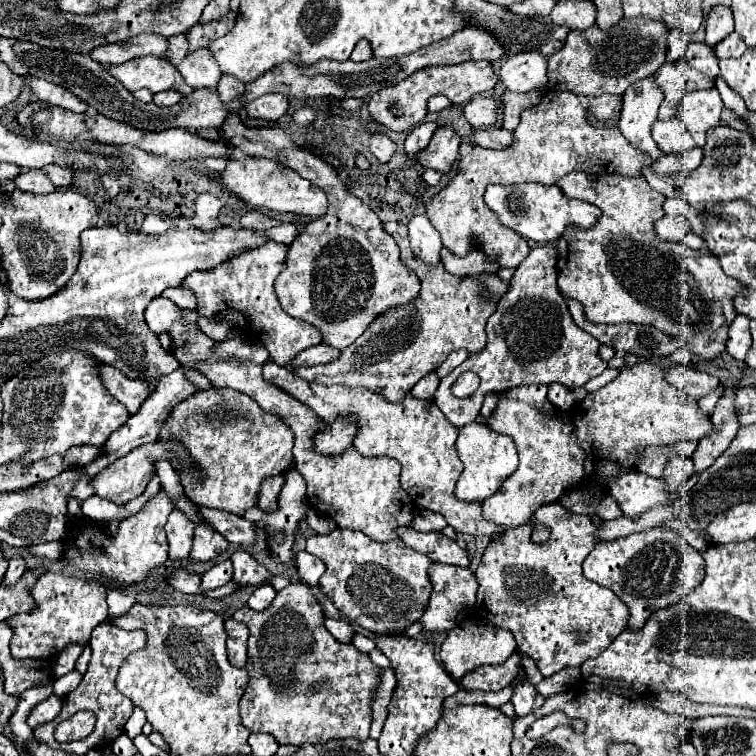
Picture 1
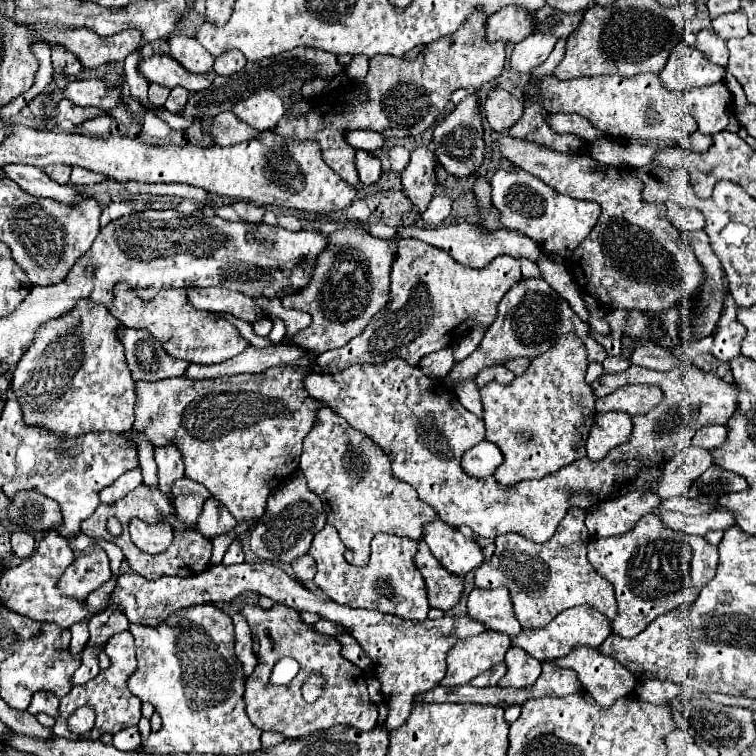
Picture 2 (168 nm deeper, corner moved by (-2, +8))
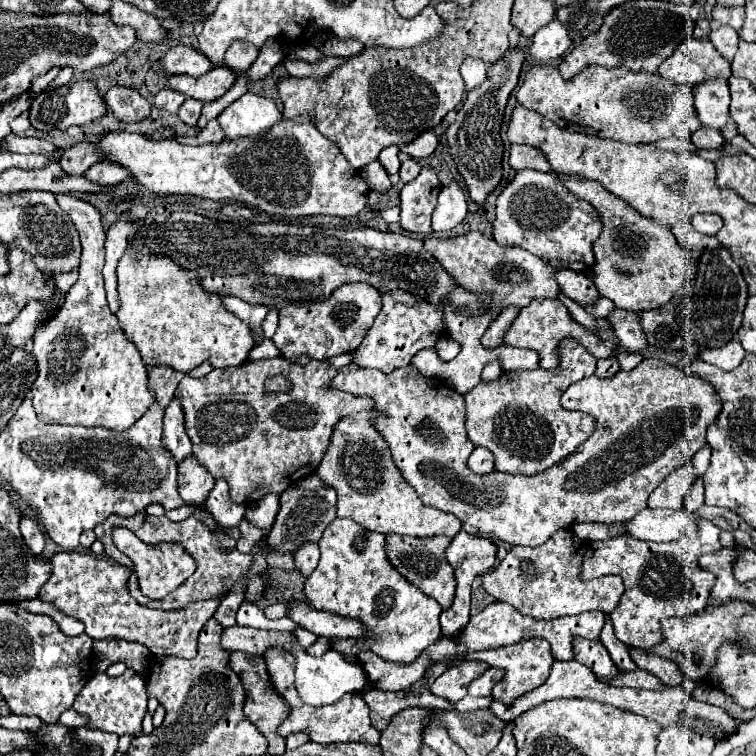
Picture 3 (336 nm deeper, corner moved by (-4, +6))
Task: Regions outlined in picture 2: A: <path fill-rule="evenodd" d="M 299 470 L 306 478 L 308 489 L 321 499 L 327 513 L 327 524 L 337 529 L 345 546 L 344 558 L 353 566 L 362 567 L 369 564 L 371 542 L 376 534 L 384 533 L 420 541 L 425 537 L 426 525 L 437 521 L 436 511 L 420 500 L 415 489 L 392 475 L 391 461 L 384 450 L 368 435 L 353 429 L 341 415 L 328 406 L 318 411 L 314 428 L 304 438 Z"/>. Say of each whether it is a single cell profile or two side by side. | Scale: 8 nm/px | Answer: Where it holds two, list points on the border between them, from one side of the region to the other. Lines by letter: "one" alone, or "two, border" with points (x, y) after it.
A: one

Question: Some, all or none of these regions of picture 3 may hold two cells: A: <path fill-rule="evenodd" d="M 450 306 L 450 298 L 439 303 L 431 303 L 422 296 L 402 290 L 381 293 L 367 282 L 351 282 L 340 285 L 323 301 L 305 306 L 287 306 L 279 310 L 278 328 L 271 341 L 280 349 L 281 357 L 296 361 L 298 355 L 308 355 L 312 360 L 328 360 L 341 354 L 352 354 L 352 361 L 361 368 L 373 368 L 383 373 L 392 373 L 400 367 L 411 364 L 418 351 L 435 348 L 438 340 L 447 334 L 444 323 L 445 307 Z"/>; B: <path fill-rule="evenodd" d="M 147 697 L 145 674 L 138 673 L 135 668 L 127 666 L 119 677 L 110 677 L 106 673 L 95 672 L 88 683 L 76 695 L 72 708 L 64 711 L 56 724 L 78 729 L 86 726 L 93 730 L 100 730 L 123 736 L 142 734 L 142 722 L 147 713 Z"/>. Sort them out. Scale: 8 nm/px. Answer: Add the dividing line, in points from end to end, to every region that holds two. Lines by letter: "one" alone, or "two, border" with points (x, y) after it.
A: two, border (382, 294), (381, 309), (375, 316), (362, 341), (351, 353)
B: two, border (72, 707), (87, 718), (85, 725)

